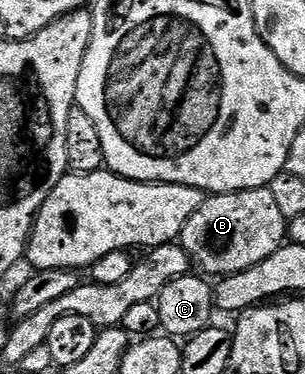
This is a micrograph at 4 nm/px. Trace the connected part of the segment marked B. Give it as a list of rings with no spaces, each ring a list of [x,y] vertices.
[[[266,186],[263,188],[252,188],[242,192],[218,192],[210,195],[191,214],[187,226],[183,226],[179,243],[185,249],[190,261],[197,264],[206,277],[224,278],[239,274],[241,271],[251,270],[257,263],[263,262],[271,257],[287,240],[287,221],[283,218],[283,213],[279,210],[279,205],[275,203],[275,194]]]

